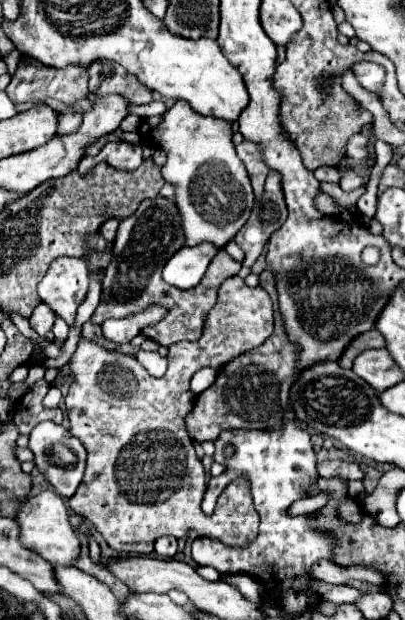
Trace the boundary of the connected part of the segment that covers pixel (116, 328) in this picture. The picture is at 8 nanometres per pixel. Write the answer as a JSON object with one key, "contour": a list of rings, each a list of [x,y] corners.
{"contour":[[[152,303],[136,315],[130,315],[124,319],[108,319],[106,323],[102,323],[102,329],[110,341],[114,341],[116,345],[122,345],[132,341],[138,333],[142,333],[142,329],[156,325],[160,319],[166,317],[166,313],[168,313],[166,307]]]}

